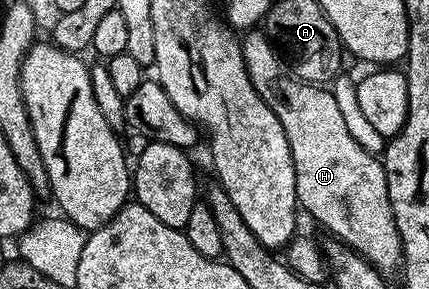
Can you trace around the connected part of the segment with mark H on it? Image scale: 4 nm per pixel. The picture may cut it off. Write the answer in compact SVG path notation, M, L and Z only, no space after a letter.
M252 30L248 35L251 36L247 40L244 38L241 43L245 69L249 73L253 89L257 89L259 96L267 102L269 109L273 109L285 129L295 166L295 198L298 206L302 210L304 207L325 230L332 231L341 242L348 243L351 246L348 248L362 255L372 267L383 273L388 273L394 267L396 270L401 263L401 244L391 212L387 174L382 162L372 152L357 145L357 141L353 141L353 133L349 133L345 117L341 117L334 90L296 79L262 30Z

